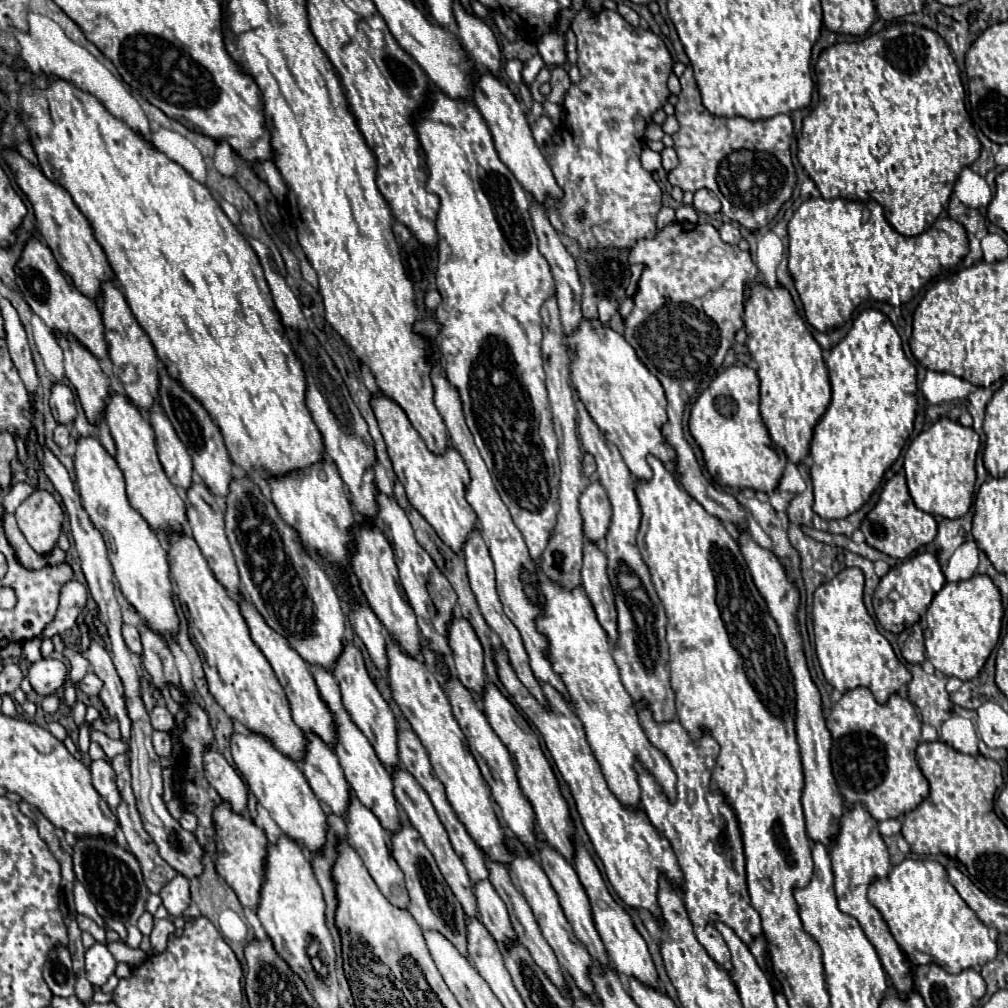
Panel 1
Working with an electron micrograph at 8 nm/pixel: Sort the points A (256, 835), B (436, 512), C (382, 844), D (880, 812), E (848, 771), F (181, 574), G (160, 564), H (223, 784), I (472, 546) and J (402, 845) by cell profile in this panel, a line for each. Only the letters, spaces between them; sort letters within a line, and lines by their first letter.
A
B
C
D E
F
G
H
I
J

